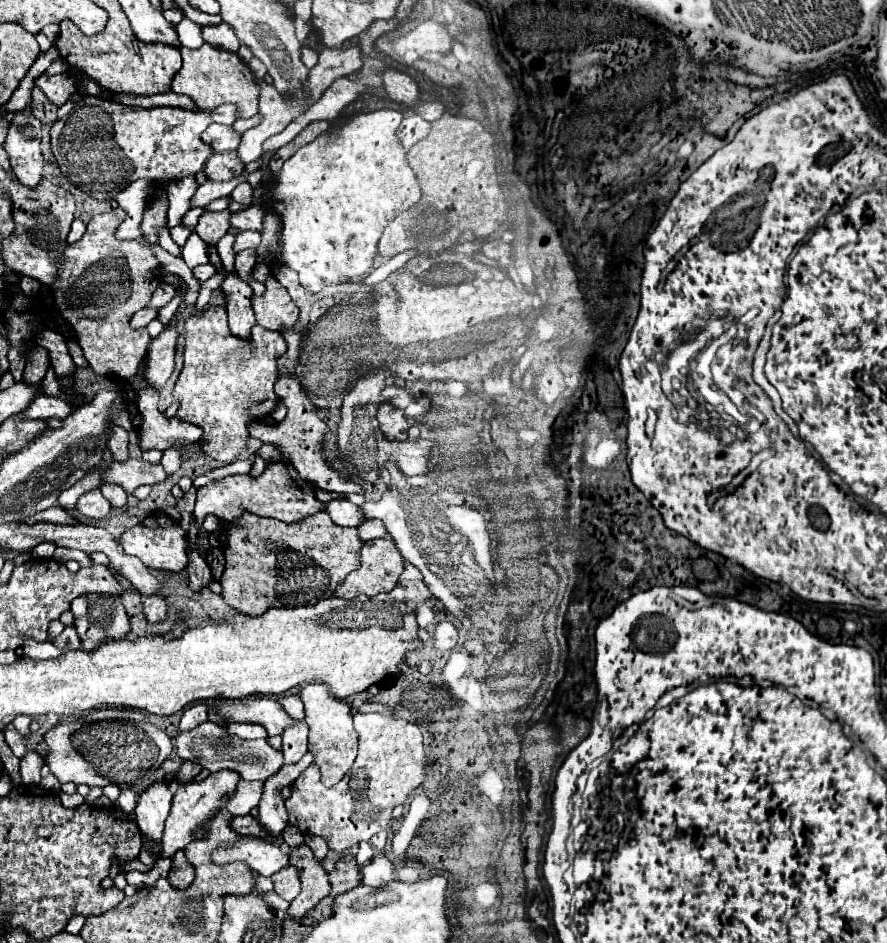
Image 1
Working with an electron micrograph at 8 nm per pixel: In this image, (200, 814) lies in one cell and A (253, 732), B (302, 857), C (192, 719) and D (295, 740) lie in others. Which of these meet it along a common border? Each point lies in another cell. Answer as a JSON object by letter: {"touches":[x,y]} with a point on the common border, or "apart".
{"A":"apart","B":"apart","C":"apart","D":"apart"}

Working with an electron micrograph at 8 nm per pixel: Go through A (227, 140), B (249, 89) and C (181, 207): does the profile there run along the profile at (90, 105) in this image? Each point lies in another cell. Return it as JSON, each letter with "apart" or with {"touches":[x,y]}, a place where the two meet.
{"A":{"touches":[205,129]},"B":{"touches":[220,106]},"C":{"touches":[183,176]}}

